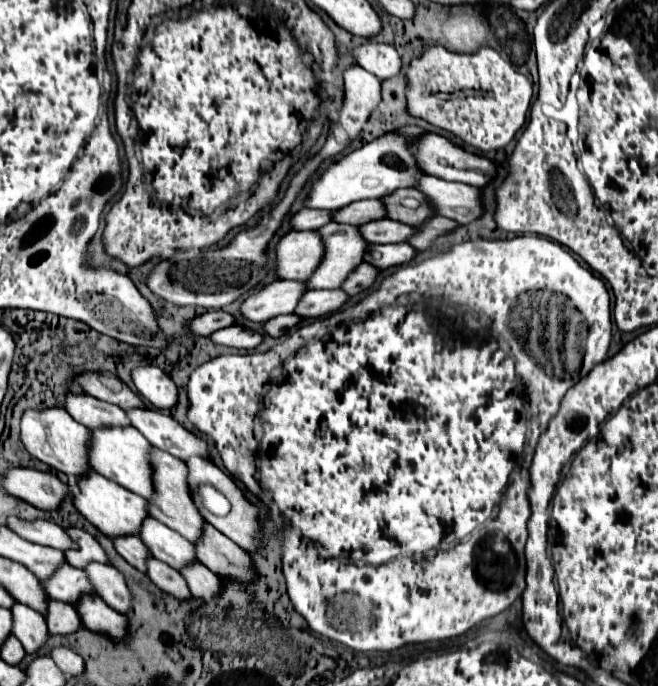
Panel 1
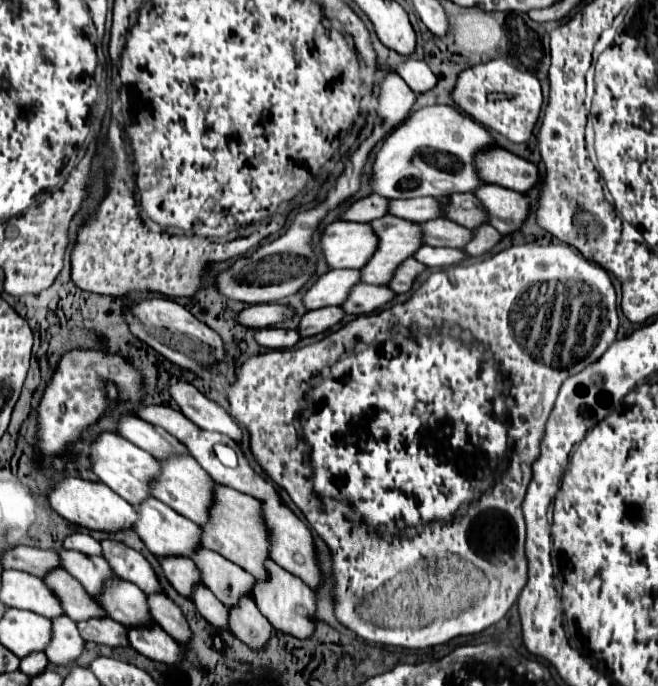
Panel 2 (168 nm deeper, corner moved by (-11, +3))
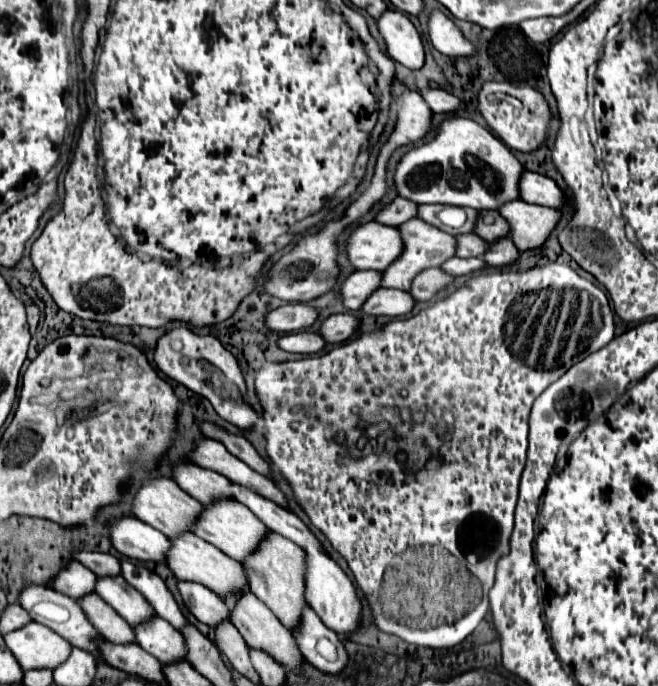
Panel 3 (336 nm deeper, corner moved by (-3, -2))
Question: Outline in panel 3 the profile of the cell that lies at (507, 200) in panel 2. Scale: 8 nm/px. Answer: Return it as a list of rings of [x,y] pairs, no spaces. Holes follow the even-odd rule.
[[[511,200],[499,206],[499,214],[509,222],[509,238],[519,250],[539,248],[559,220],[559,212],[545,206]]]

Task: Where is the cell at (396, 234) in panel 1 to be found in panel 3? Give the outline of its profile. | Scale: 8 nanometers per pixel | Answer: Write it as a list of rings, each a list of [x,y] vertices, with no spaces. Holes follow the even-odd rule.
[[[473,232],[459,234],[459,236],[455,236],[455,240],[457,240],[455,256],[459,256],[459,258],[481,256],[483,254],[483,248],[487,248],[487,242],[485,240],[479,240],[479,236],[475,236]]]

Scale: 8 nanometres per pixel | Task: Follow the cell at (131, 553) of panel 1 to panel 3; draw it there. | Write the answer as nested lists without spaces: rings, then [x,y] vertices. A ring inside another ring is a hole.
[[[177,582],[179,594],[187,610],[207,626],[215,626],[219,620],[227,618],[227,608],[223,608],[223,600],[203,584],[197,582]]]

